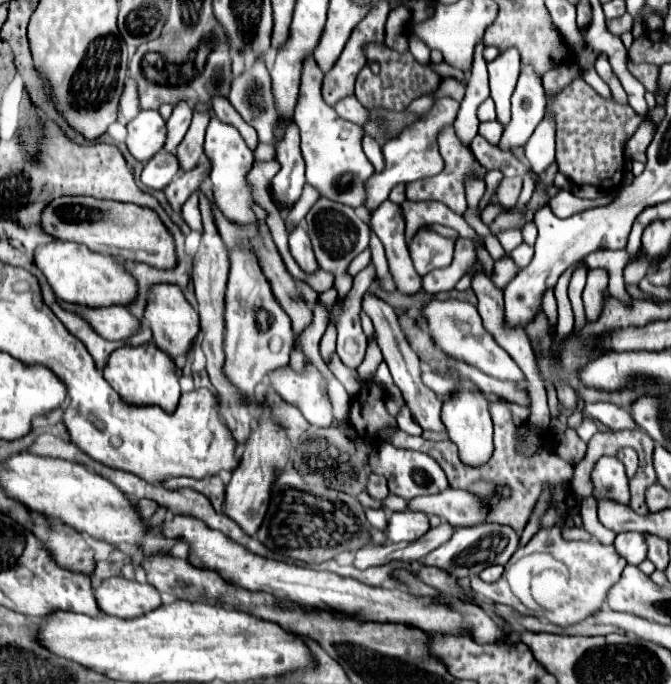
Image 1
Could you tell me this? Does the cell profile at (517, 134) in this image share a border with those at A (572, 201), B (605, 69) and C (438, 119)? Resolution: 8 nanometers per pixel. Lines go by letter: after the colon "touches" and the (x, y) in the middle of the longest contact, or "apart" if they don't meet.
A: apart
B: apart
C: apart

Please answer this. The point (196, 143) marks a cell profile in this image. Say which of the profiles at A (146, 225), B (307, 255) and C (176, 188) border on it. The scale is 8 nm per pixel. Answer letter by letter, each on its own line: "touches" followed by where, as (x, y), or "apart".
A: apart
B: apart
C: touches (193, 166)

